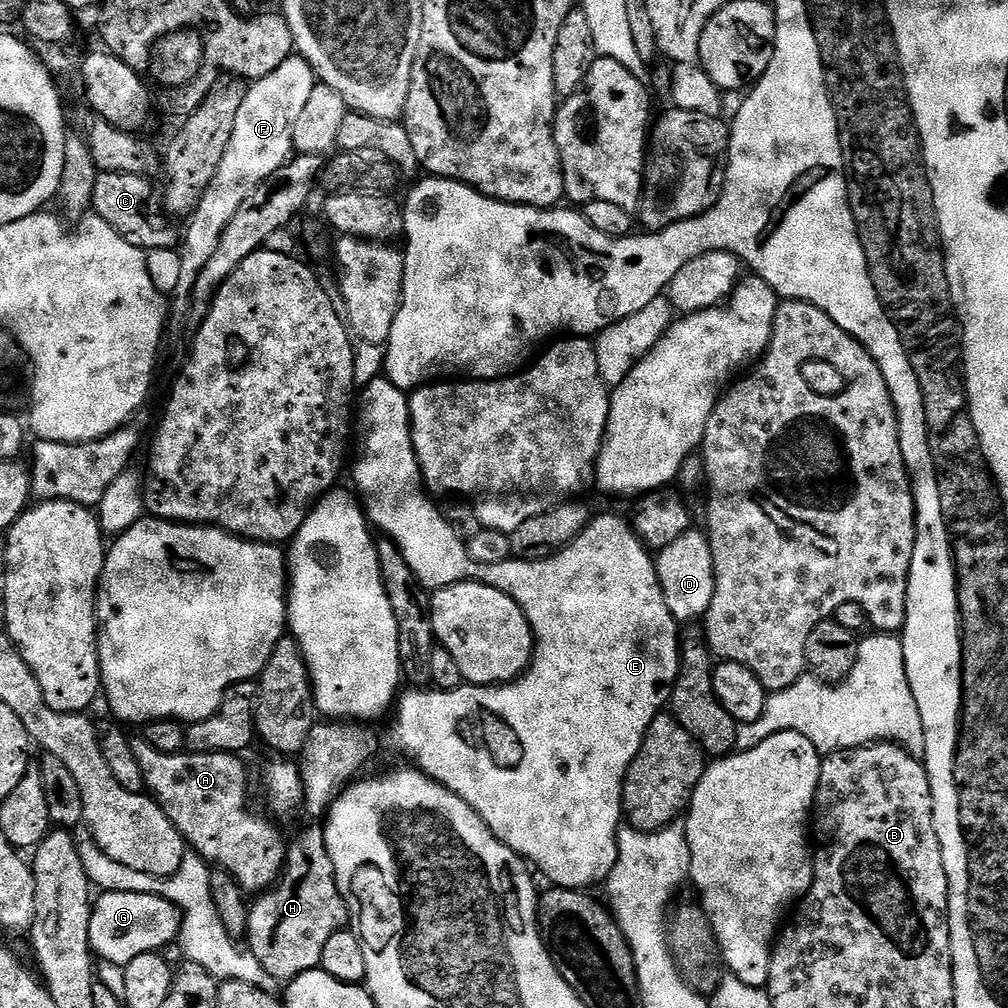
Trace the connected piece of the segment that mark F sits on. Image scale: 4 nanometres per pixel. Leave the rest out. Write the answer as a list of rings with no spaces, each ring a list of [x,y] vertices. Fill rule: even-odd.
[[[293,54],[274,74],[266,74],[266,78],[255,81],[247,89],[242,98],[242,106],[238,109],[238,118],[234,121],[234,134],[222,157],[222,162],[214,174],[206,191],[200,196],[195,211],[187,221],[188,232],[183,233],[182,243],[178,251],[182,262],[182,275],[178,277],[178,286],[174,299],[170,304],[170,332],[180,336],[184,332],[184,323],[190,320],[190,300],[194,290],[194,282],[198,282],[198,274],[202,274],[202,266],[210,262],[214,249],[218,247],[218,238],[222,238],[222,230],[230,226],[230,218],[234,218],[238,206],[254,194],[254,190],[274,170],[288,163],[293,155],[292,131],[294,122],[302,115],[302,109],[310,94],[317,86],[316,71],[299,54]]]

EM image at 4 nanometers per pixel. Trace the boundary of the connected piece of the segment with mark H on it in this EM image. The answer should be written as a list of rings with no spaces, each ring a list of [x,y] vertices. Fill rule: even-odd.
[[[323,827],[308,828],[300,832],[288,845],[288,857],[284,859],[284,871],[280,879],[266,892],[259,893],[248,909],[248,934],[246,948],[262,962],[262,970],[276,980],[287,982],[306,974],[312,968],[320,967],[322,950],[326,950],[326,942],[334,938],[334,934],[345,931],[349,923],[348,907],[344,896],[338,890],[334,862],[330,858],[330,850],[326,846]]]

